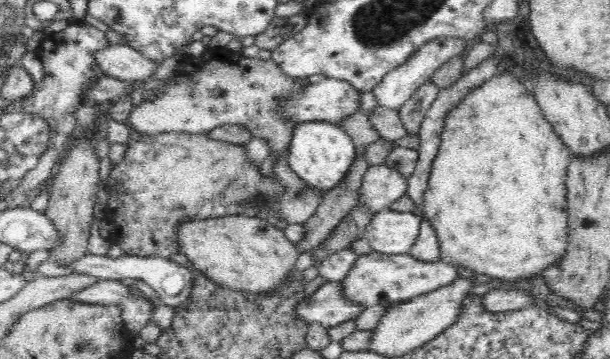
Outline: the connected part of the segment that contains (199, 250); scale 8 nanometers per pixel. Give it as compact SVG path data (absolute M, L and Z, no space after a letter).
M240 215L194 219L183 223L179 230L179 250L186 255L195 270L219 285L260 293L274 289L294 271L301 255L296 243L290 242L282 226L270 219Z

